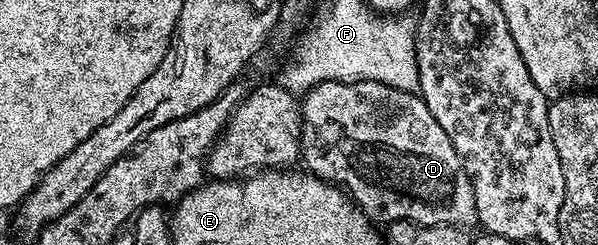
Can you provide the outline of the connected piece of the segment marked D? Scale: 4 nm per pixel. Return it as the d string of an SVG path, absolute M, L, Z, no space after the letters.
M324 81L306 89L299 101L301 110L301 152L300 160L305 160L305 169L314 173L319 179L340 187L355 204L374 223L391 221L414 221L417 225L456 225L472 226L477 219L475 207L475 191L471 187L471 179L461 162L461 156L455 151L451 139L447 139L447 131L435 123L435 115L427 111L427 103L416 92L408 93L395 87L387 87L387 83L378 81Z

